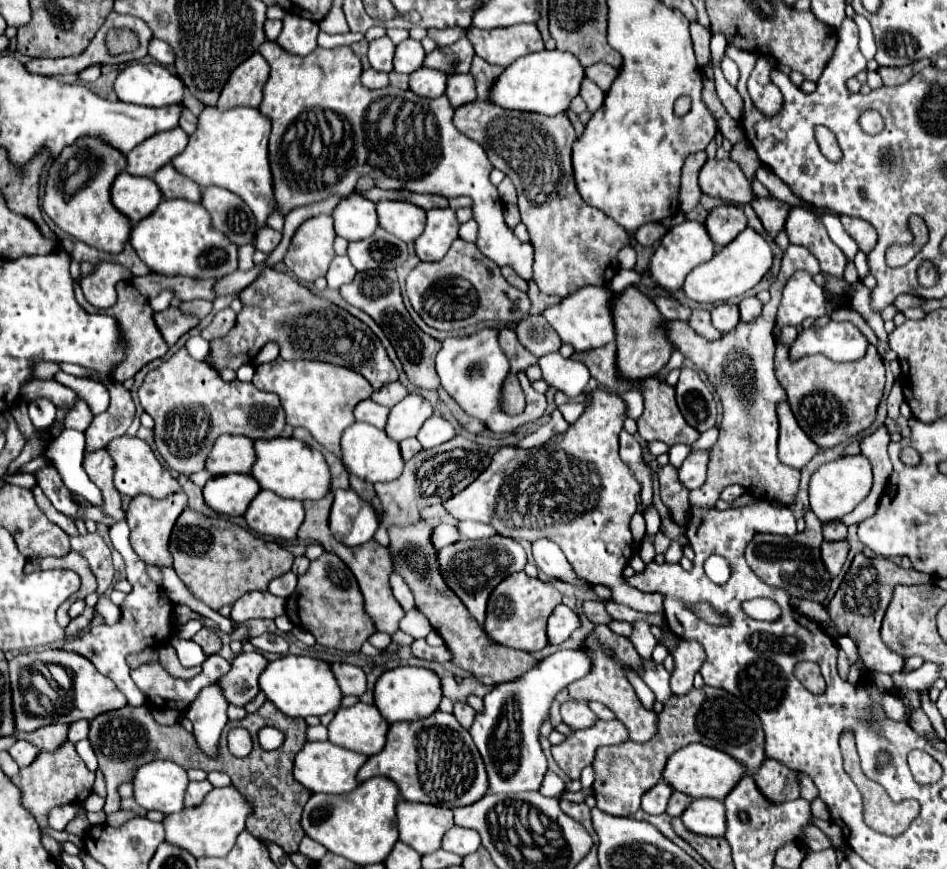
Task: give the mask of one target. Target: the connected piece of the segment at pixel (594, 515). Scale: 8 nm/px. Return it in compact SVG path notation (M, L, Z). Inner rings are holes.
M596 388L592 404L568 432L530 450L500 448L482 476L444 506L456 520L490 524L498 534L514 540L534 542L546 536L562 548L582 580L612 588L614 602L638 612L662 612L660 594L646 594L626 586L622 576L630 560L624 556L624 550L632 544L630 518L638 510L636 496L642 490L642 484L618 454L618 432L626 418L624 408L618 394Z

